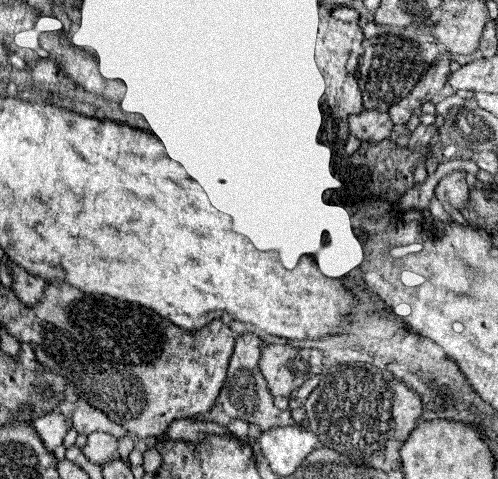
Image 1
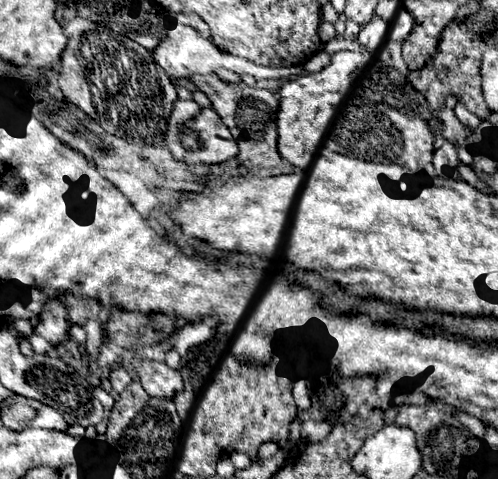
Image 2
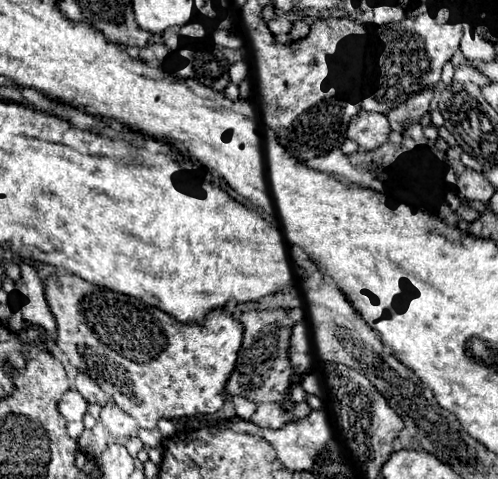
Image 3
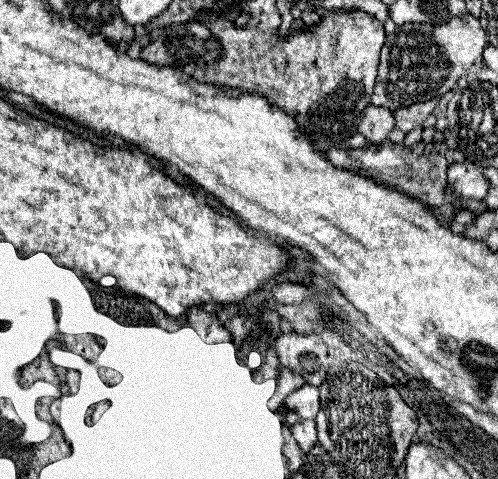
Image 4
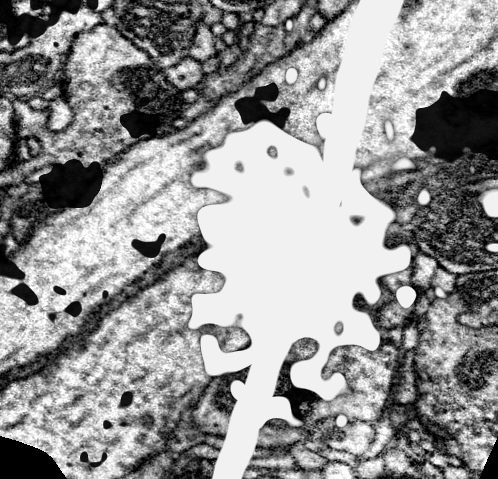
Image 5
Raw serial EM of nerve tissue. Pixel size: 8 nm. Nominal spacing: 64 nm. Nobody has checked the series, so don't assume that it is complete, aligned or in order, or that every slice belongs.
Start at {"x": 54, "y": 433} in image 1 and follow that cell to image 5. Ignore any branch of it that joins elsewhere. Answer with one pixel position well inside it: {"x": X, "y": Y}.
{"x": 339, "y": 476}

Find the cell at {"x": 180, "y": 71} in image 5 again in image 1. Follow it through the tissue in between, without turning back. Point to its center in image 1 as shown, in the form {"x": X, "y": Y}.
{"x": 371, "y": 126}

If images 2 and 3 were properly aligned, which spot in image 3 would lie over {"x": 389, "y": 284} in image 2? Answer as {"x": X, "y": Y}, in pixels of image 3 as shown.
{"x": 130, "y": 153}

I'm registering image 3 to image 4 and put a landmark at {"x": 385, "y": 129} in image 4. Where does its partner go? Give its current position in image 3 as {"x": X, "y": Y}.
{"x": 378, "y": 131}

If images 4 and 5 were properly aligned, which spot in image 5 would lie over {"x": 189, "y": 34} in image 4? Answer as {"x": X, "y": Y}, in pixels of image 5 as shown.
{"x": 27, "y": 195}

